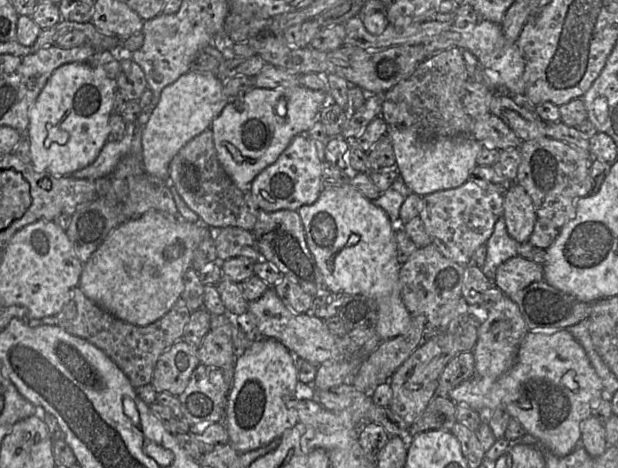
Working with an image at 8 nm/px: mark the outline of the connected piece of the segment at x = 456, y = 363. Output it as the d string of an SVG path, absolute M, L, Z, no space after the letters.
M472 351L462 352L452 358L443 369L436 395L448 397L449 392L475 375L475 358Z

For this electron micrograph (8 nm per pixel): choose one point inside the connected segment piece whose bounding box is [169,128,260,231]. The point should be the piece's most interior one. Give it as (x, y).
(195, 171)

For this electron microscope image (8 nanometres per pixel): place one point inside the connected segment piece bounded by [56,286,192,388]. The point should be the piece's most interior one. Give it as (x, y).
(134, 349)

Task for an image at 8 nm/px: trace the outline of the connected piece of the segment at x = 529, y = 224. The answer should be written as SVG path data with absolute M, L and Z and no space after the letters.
M514 182L504 194L503 215L509 235L518 243L528 242L537 215L530 196Z

